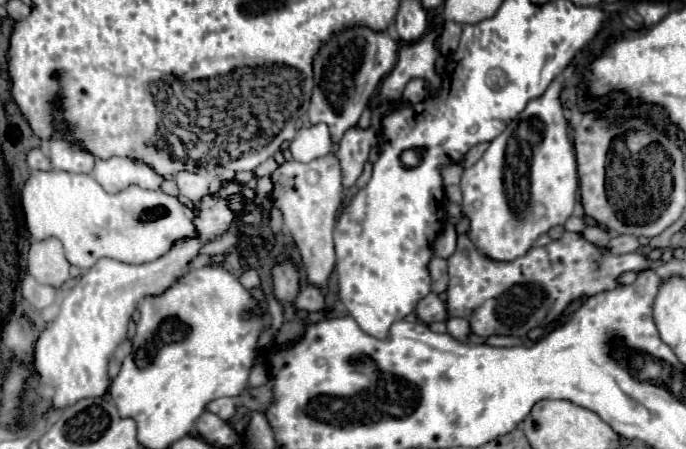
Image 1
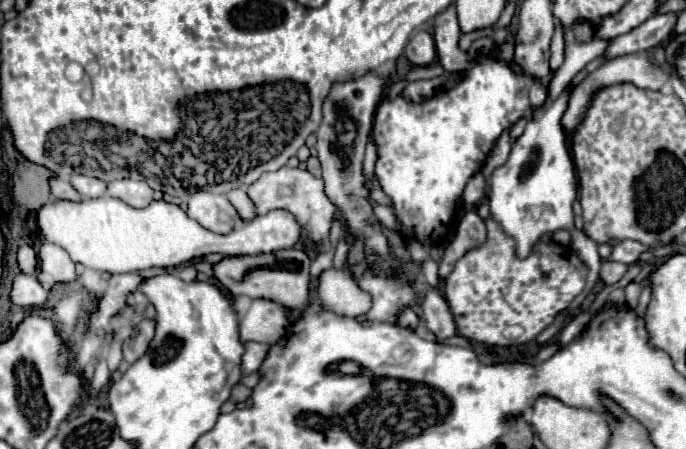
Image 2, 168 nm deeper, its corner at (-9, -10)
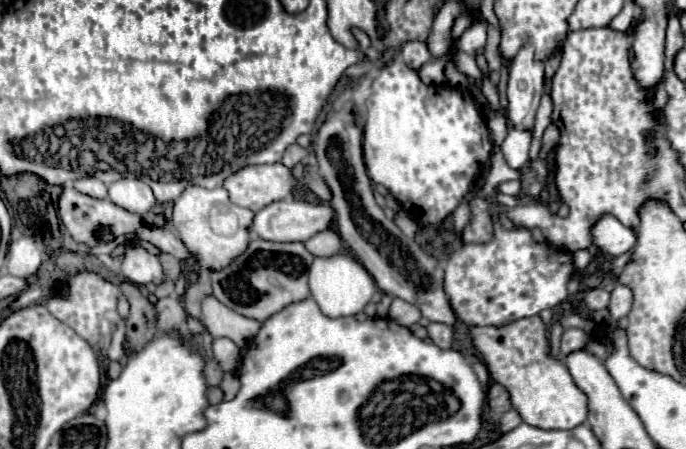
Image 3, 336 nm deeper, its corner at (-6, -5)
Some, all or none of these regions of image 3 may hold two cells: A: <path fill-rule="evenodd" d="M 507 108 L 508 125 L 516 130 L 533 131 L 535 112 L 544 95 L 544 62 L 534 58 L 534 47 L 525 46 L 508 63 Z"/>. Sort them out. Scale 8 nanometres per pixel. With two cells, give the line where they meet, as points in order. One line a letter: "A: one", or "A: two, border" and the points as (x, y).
A: one

